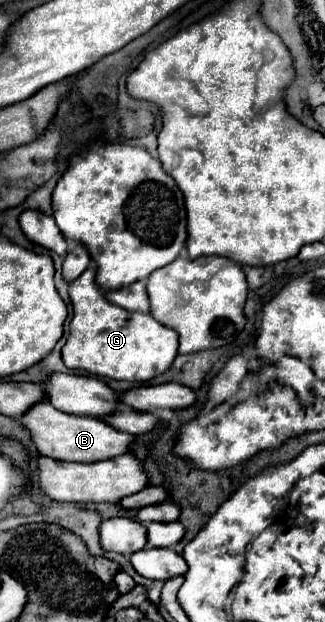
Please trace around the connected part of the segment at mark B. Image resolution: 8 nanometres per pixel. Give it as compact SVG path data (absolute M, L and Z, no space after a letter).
M50 402L36 404L28 416L22 416L20 422L30 430L32 440L42 456L50 456L56 460L66 462L98 462L98 460L110 460L114 456L122 456L130 452L134 436L124 434L116 428L112 428L108 422L100 418L86 418L86 416L74 416L56 410Z

